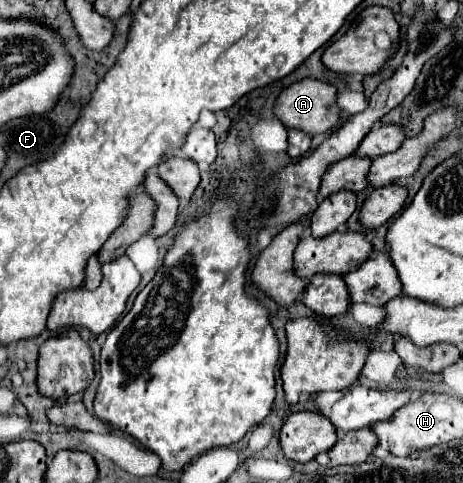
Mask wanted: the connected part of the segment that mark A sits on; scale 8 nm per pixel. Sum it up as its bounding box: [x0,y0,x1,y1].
[273,79,339,133]

